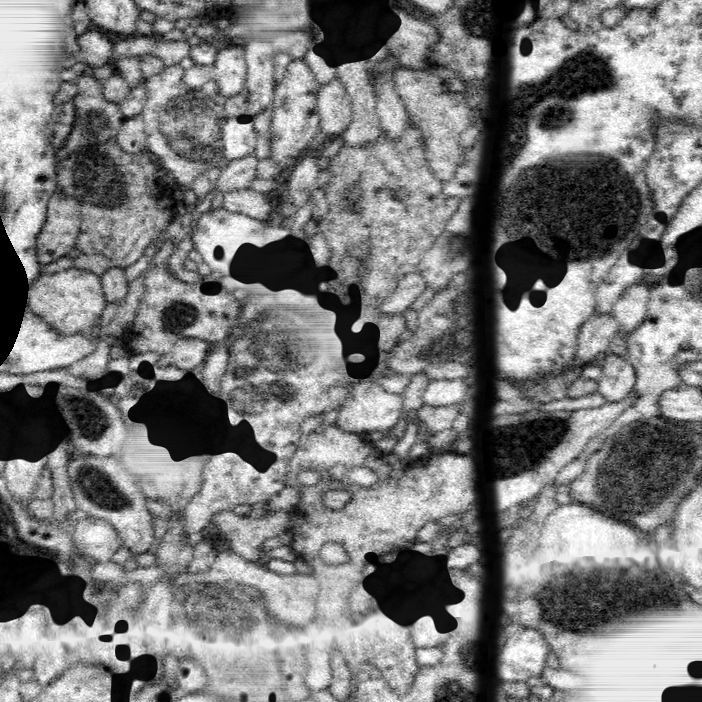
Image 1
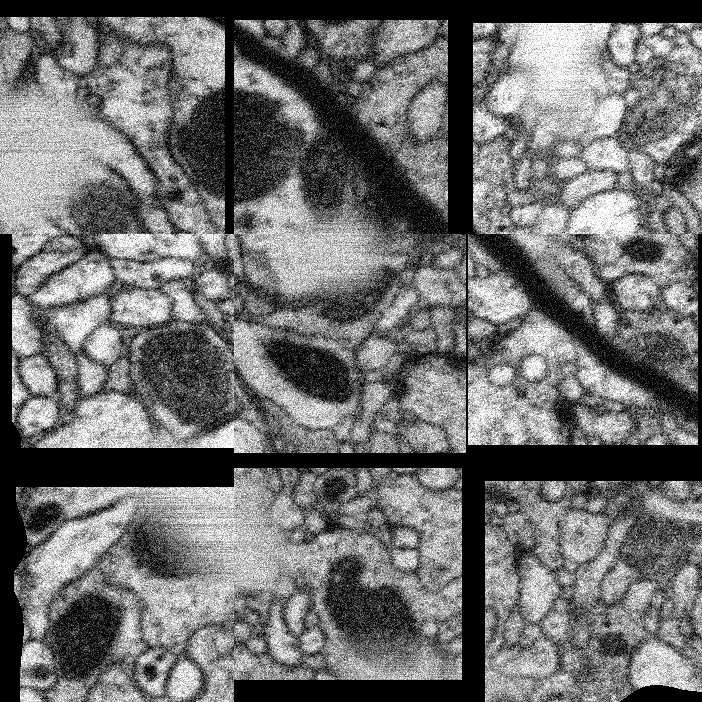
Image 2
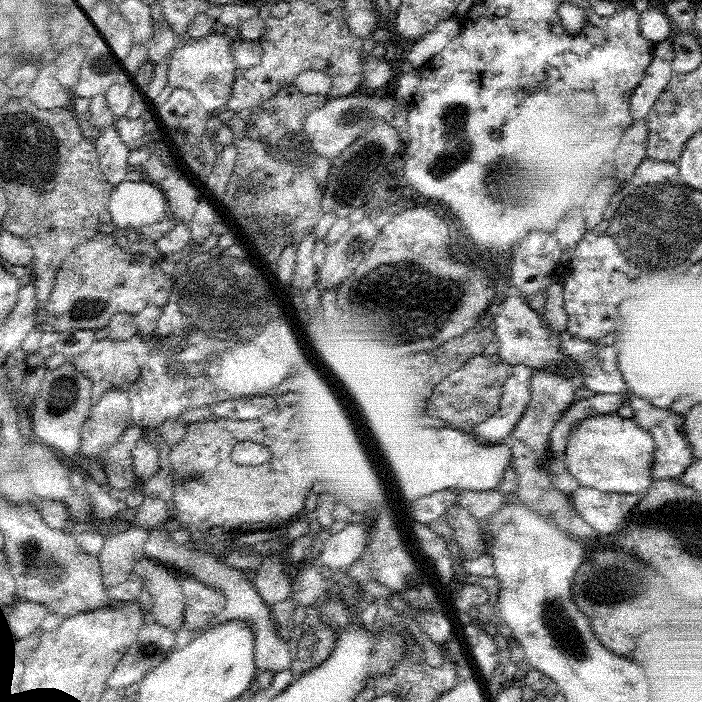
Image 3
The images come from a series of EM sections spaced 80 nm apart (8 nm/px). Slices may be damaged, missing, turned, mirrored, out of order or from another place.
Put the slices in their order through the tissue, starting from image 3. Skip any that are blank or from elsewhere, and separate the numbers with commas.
3, 1, 2

